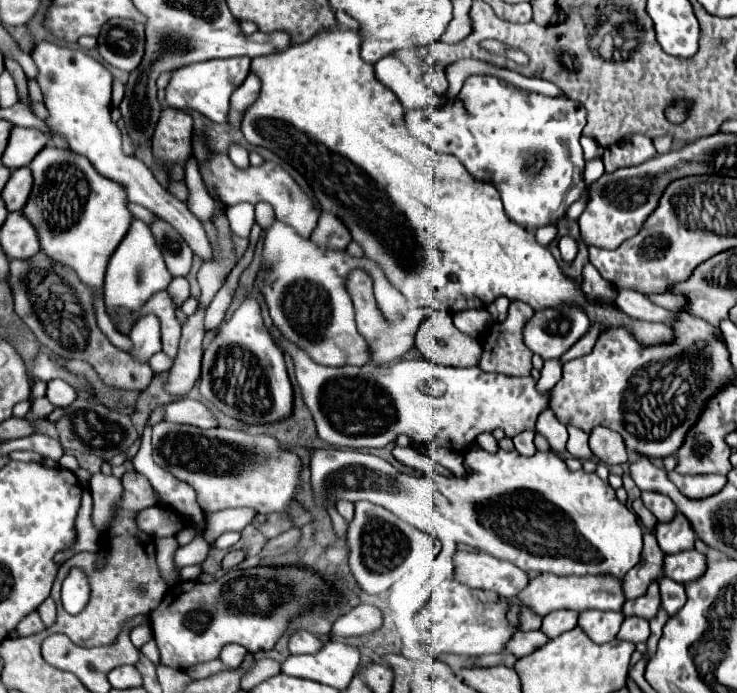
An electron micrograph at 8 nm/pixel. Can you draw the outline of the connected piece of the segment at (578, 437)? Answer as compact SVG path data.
M568 426L568 444L566 444L566 450L578 458L578 460L586 460L586 458L592 458L592 450L588 448L588 434L582 432L580 428L574 428L574 426Z

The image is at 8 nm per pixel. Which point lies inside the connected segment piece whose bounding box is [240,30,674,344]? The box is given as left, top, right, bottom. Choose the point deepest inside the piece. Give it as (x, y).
(442, 237)

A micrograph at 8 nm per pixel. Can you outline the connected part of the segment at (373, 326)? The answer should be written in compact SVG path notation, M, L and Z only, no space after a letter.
M354 268L348 276L346 276L346 290L354 302L354 310L356 310L356 324L358 324L358 332L370 342L370 348L372 348L372 354L374 354L374 360L376 364L386 364L386 362L392 362L392 360L400 360L412 346L414 346L414 336L418 332L418 324L416 322L416 310L408 310L406 318L398 324L388 324L378 306L376 306L376 300L374 300L374 294L372 294L372 278L366 270L362 268Z

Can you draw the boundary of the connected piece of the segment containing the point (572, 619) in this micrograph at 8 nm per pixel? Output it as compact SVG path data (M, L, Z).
M558 610L558 612L550 612L544 622L542 622L542 632L548 634L550 638L560 636L566 630L572 630L578 624L578 612L570 612L570 610Z

